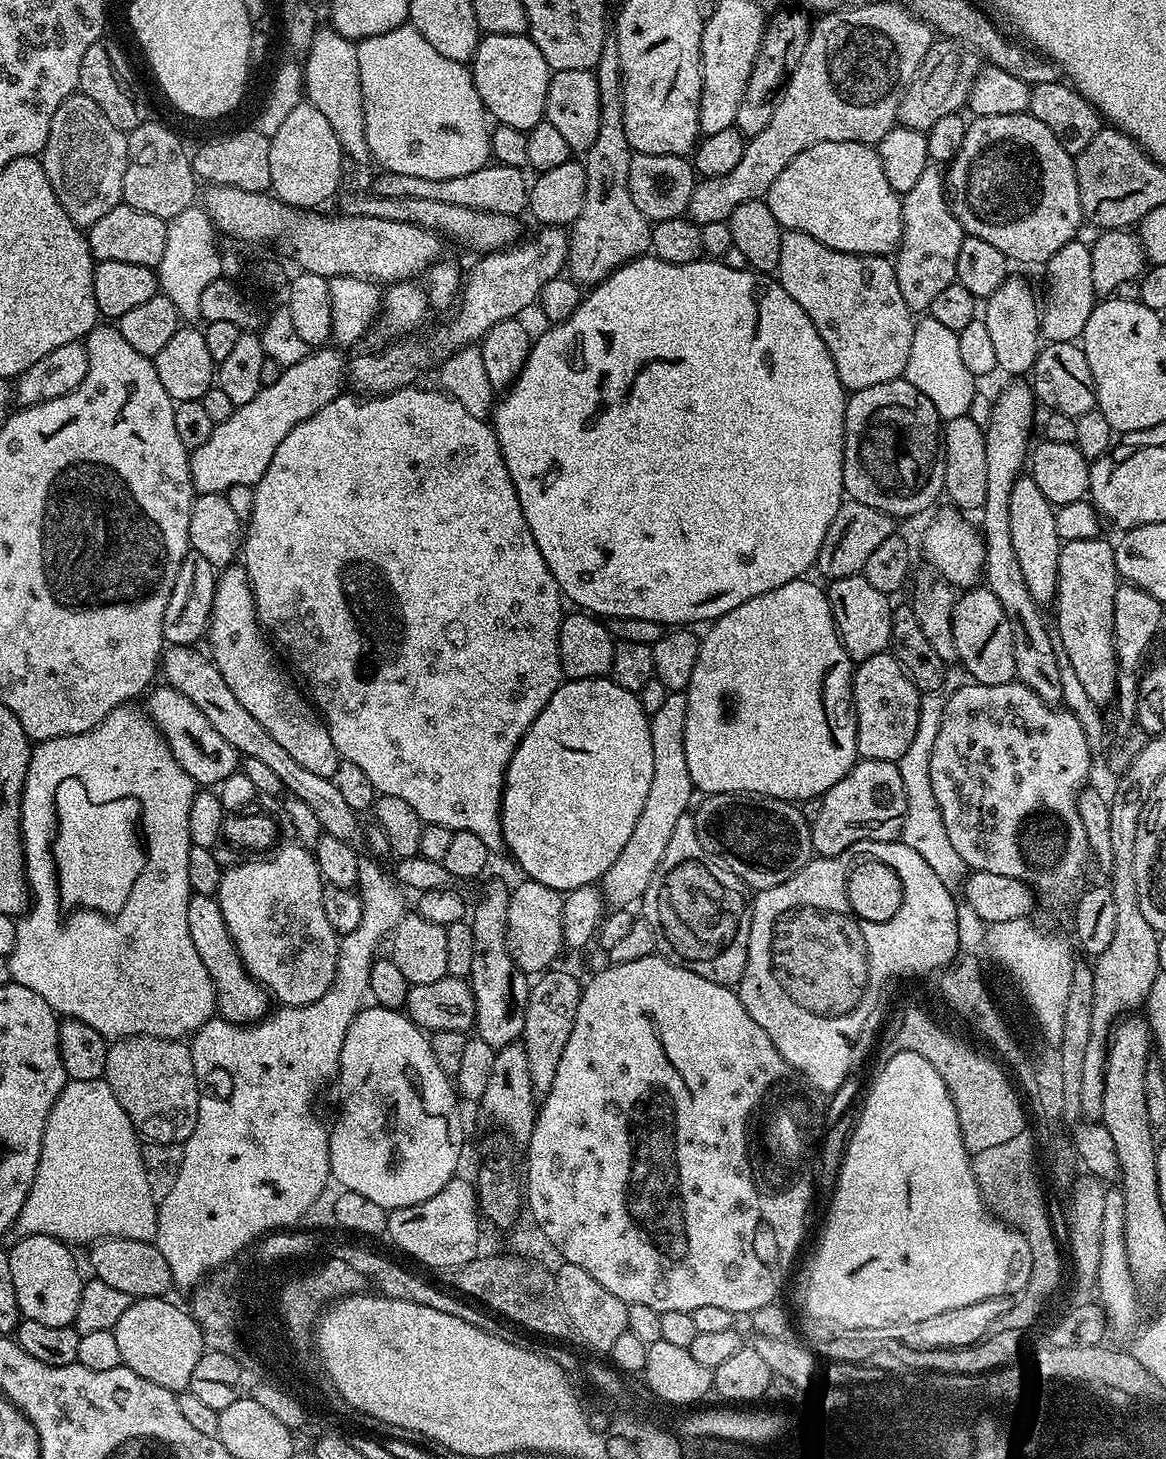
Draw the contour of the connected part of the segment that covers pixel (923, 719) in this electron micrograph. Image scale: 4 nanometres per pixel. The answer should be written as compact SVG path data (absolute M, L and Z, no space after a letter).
M926 692L920 697L920 713L918 714L918 730L914 730L914 742L906 749L900 759L902 787L906 790L906 818L900 831L899 839L910 850L914 850L949 886L963 885L966 879L966 865L958 858L958 850L954 850L950 842L950 834L946 834L946 822L942 822L942 810L934 802L934 790L930 786L930 754L934 754L934 738L938 738L938 729L942 726L945 697L940 692Z

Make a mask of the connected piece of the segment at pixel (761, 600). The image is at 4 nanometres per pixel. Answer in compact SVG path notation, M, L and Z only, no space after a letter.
M808 578L791 580L742 606L734 606L717 620L711 621L708 633L703 633L698 662L694 662L694 675L687 686L686 710L686 767L690 769L693 789L701 793L742 792L758 796L773 796L776 800L799 802L815 800L828 793L830 786L838 782L852 769L858 759L856 751L856 710L852 707L852 674L854 662L846 654L830 610L827 591L811 584Z

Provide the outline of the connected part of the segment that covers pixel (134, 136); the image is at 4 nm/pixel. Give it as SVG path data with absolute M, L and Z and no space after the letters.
M151 122L138 125L133 132L127 133L127 137L128 161L126 162L126 178L122 182L123 203L128 204L134 210L142 210L142 214L154 214L154 218L162 218L166 222L182 214L182 210L193 207L195 200L192 199L195 196L197 199L198 196L198 188L196 192L198 177L192 169L189 149L184 149L183 142L166 125L151 124Z

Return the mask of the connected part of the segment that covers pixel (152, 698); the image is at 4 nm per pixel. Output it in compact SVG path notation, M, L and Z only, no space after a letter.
M153 687L147 693L148 719L156 725L156 729L170 746L174 758L191 780L196 781L200 786L219 786L226 778L230 778L230 774L234 774L241 767L240 751L230 746L230 742L226 742L226 738L222 738L218 730L214 730L210 718L206 718L206 714L202 714L202 710L198 710L198 706L190 702L190 698L178 694L178 690L173 688L159 687Z

